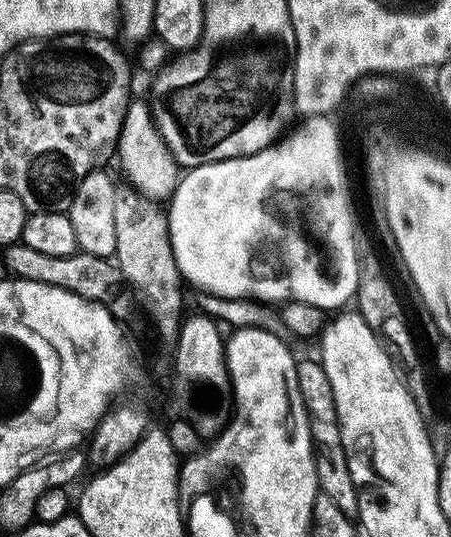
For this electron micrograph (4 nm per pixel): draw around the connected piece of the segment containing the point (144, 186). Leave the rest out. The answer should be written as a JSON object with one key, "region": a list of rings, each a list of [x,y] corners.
{"region":[[[132,99],[127,104],[117,143],[118,158],[128,178],[133,180],[134,187],[153,200],[162,201],[170,197],[181,179],[180,165],[176,164],[169,146],[163,140],[152,105],[148,101],[146,104],[143,100]]]}

